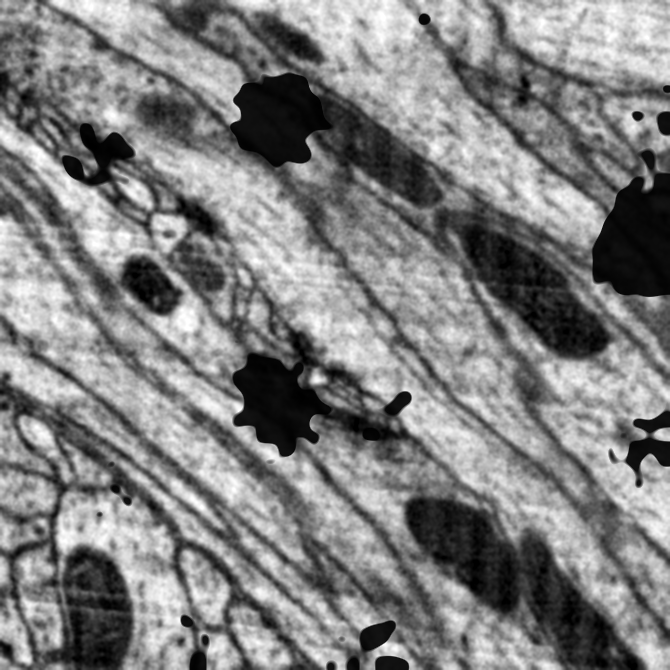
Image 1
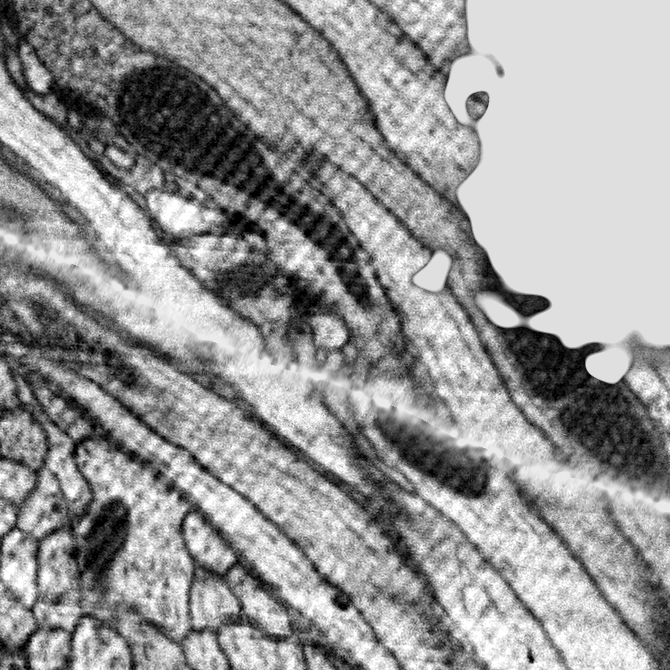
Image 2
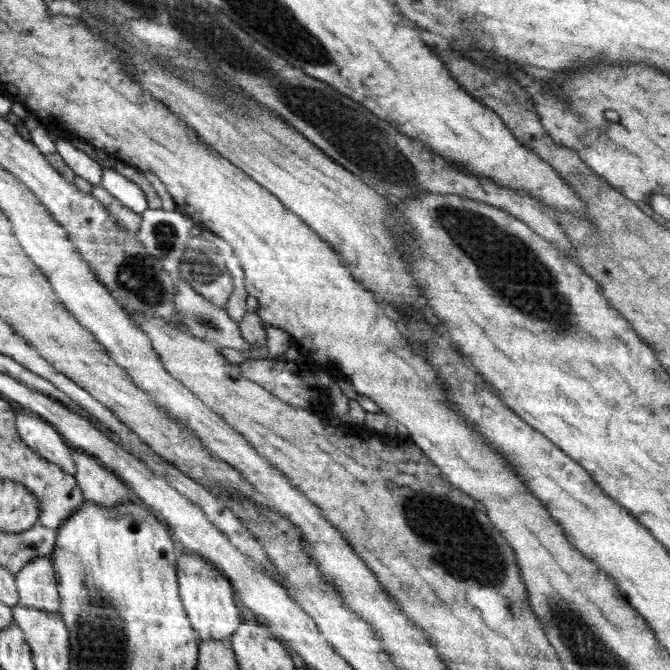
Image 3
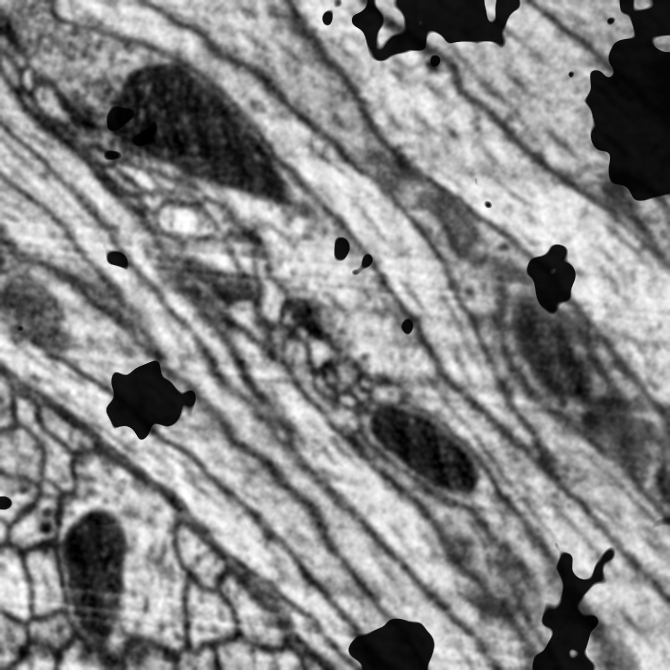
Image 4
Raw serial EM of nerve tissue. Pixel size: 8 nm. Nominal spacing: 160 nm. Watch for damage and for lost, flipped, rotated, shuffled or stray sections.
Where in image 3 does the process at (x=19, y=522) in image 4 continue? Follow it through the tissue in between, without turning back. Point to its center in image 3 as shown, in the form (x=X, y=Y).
(x=36, y=584)

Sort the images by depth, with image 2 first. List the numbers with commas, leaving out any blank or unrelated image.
2, 4, 1, 3

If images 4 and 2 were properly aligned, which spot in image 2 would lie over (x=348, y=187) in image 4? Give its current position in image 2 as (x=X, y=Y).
(x=340, y=183)

